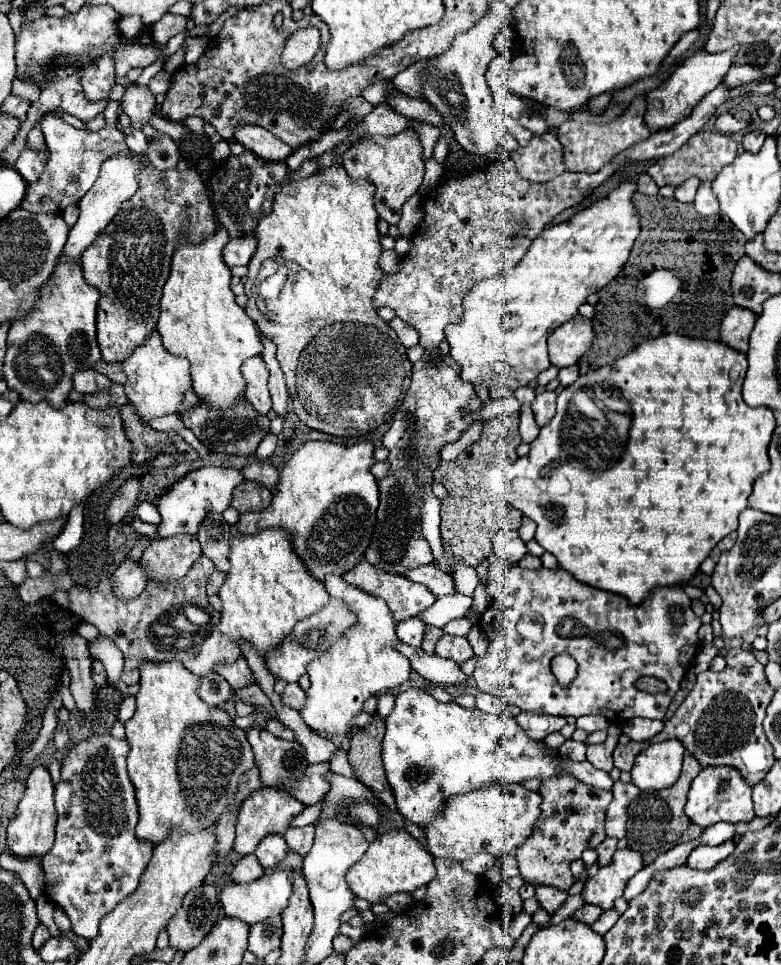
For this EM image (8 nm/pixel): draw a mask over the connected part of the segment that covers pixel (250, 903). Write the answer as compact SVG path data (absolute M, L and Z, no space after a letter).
M276 870L272 874L266 874L250 884L226 884L224 890L220 892L220 902L224 906L226 916L230 918L238 918L242 922L246 922L248 926L262 922L274 914L280 914L284 910L284 906L288 904L288 898L292 894L292 882L290 882L290 872L286 870Z

